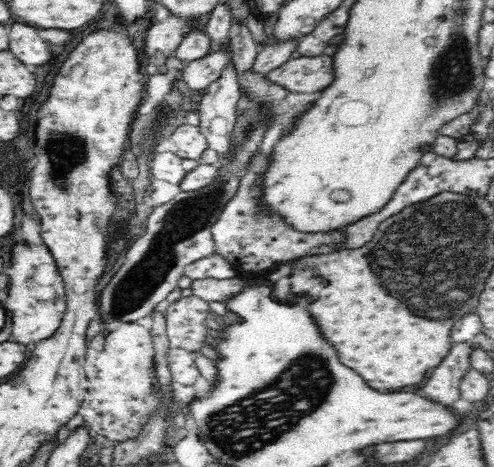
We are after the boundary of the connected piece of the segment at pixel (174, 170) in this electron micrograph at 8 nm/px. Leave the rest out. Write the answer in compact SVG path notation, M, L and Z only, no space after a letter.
M156 152L150 162L150 174L156 179L180 185L182 178L200 164L200 159L184 159L172 152Z

